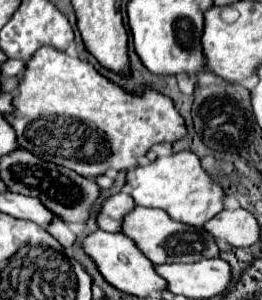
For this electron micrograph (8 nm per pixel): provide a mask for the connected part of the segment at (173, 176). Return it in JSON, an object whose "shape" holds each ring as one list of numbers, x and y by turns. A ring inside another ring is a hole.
{"shape":[[191,151,173,153,167,157,157,157,145,167,135,167,127,171,125,183,131,187,131,197,139,207,163,209,173,221,201,227,223,209,223,189,205,173,201,161]]}

